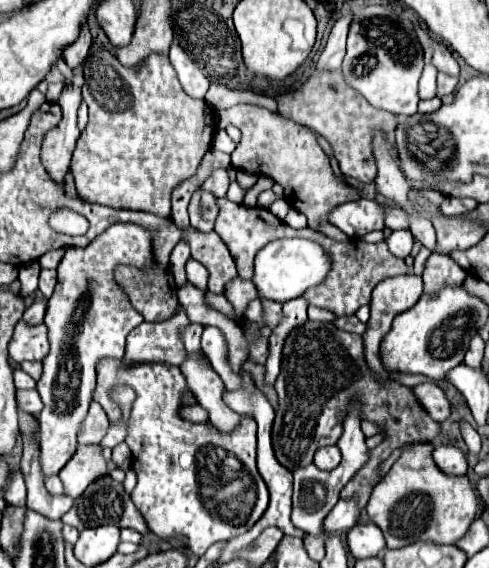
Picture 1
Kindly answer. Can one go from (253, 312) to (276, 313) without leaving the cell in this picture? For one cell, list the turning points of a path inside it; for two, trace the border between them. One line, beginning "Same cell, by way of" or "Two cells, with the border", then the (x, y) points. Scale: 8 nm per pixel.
Two cells, with the border (261, 300), (263, 310), (262, 320), (264, 321), (264, 325)

